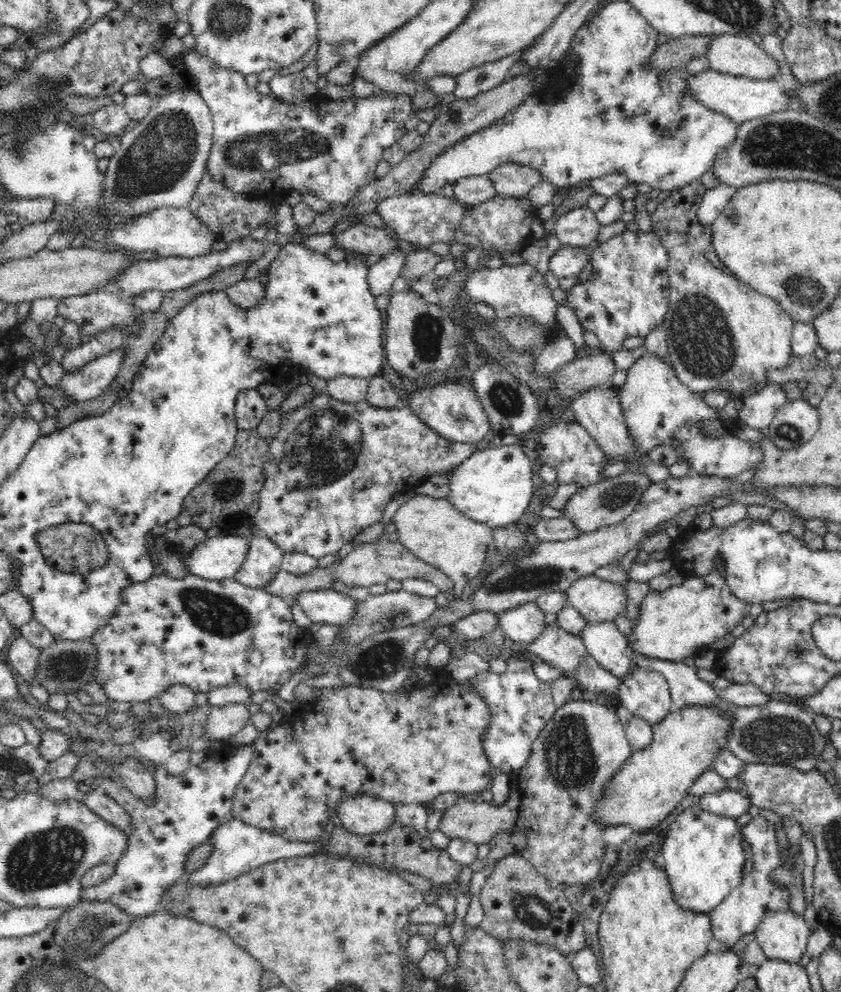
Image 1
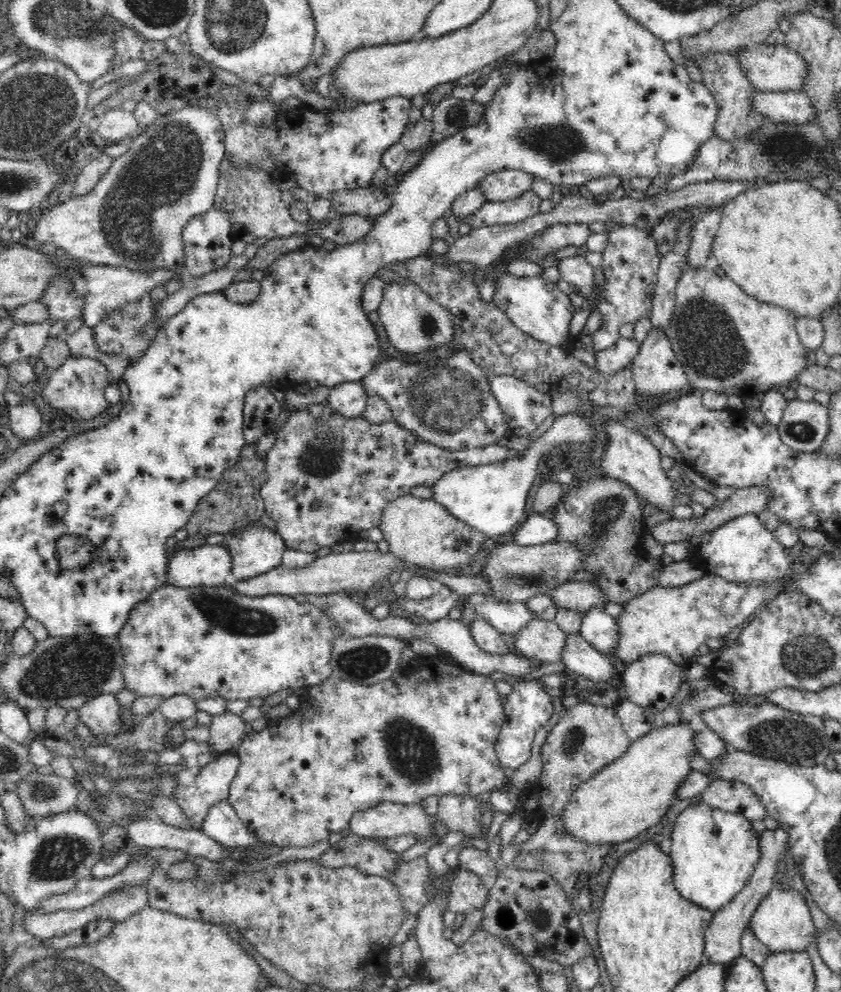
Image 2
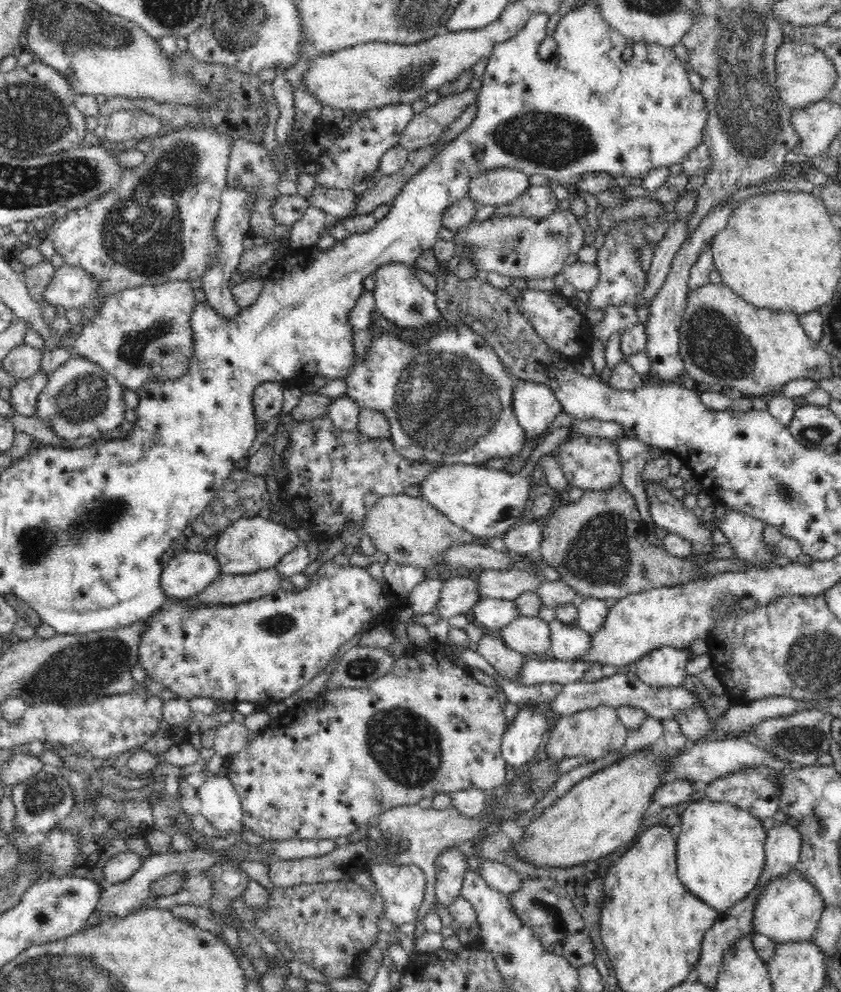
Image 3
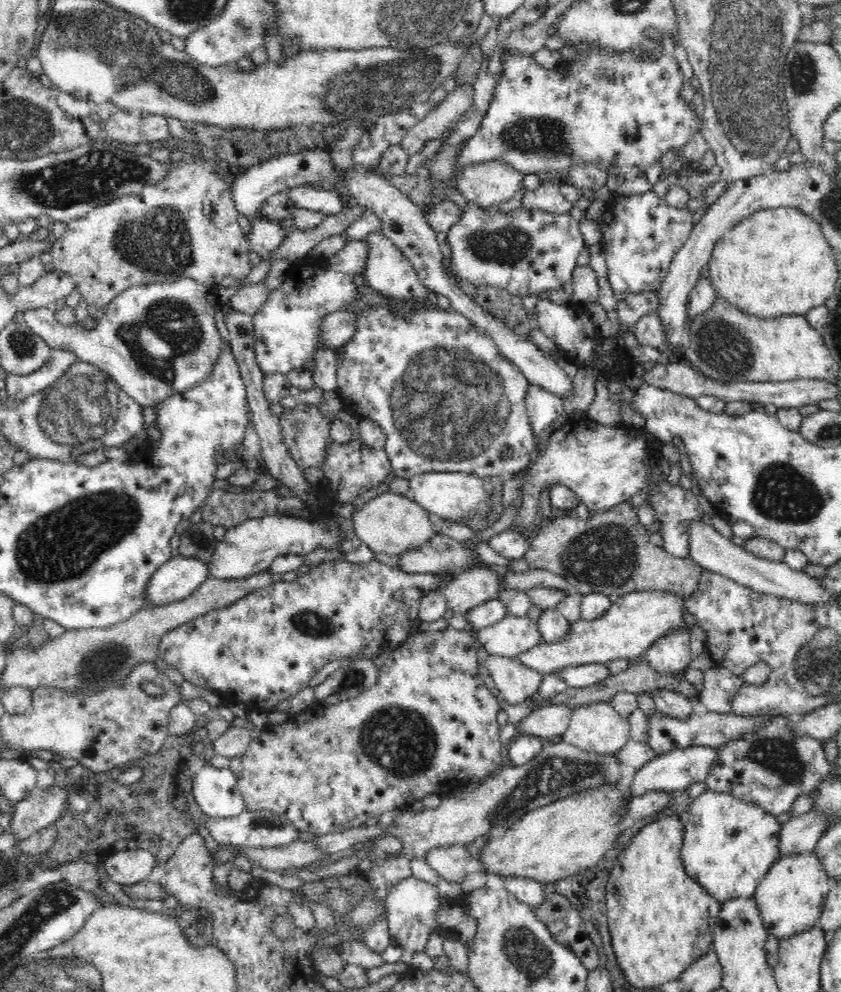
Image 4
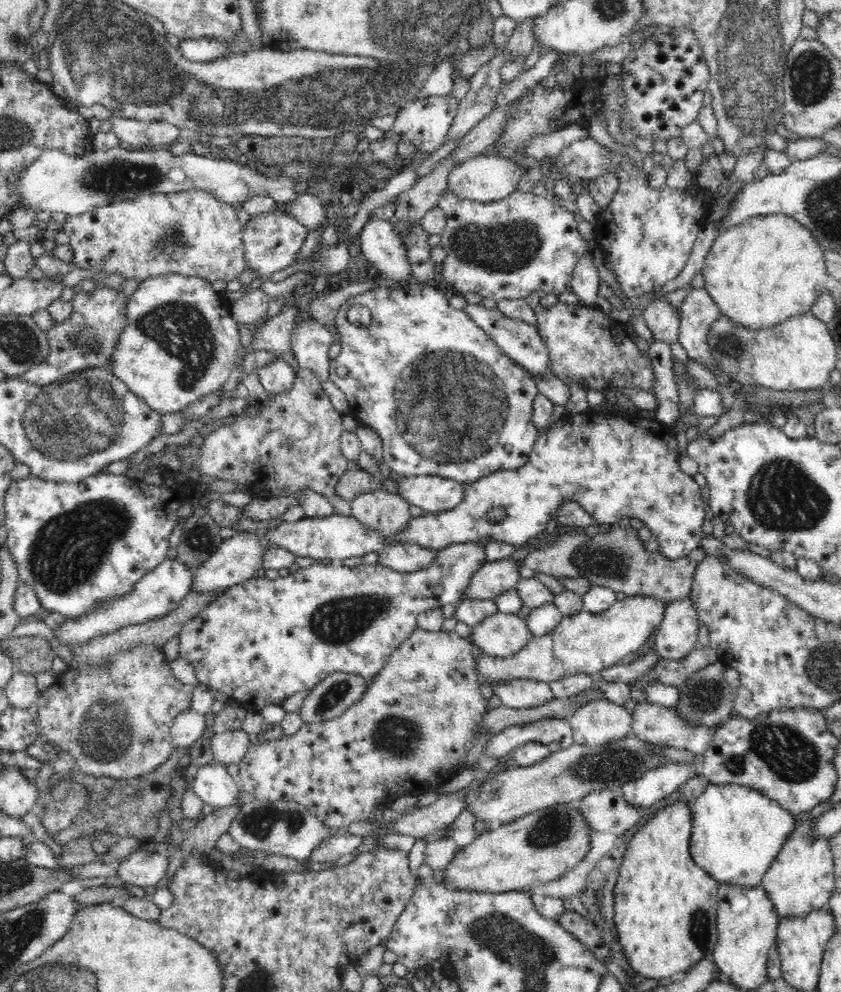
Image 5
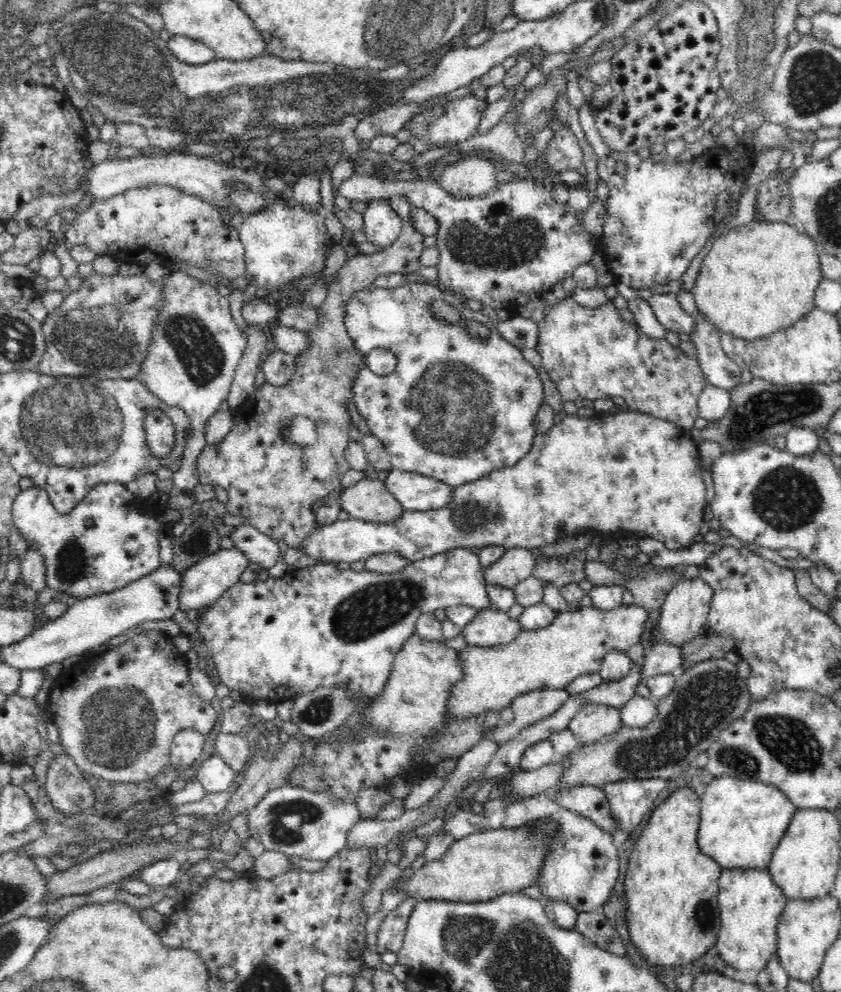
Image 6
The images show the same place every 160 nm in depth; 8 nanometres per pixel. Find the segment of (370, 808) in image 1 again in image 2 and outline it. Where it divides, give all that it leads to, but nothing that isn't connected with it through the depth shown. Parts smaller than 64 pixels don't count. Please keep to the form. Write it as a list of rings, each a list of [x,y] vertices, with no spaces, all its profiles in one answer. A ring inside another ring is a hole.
[[[381,802],[374,808],[359,810],[352,815],[349,828],[352,833],[364,838],[384,839],[415,834],[418,841],[441,832],[435,818],[424,811],[420,803],[399,805]]]

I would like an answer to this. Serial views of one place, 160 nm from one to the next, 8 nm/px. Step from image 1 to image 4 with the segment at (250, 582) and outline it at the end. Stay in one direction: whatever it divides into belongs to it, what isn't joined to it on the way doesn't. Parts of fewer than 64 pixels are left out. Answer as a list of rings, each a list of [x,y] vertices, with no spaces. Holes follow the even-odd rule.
[[[278,513],[264,518],[252,518],[227,530],[210,557],[208,576],[220,580],[246,578],[260,571],[268,571],[278,556],[285,554],[305,556],[319,546],[327,550],[336,549],[343,555],[346,552],[346,543],[344,539],[340,540],[336,531],[324,523],[308,522],[304,518]]]

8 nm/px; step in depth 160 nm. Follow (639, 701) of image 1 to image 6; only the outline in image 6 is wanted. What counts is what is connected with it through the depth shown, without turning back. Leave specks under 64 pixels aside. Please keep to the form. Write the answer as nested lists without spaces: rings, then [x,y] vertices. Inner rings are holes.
[[[699,576],[676,582],[660,608],[659,625],[663,640],[681,647],[682,644],[686,644],[702,634],[707,624],[712,597],[713,590]]]

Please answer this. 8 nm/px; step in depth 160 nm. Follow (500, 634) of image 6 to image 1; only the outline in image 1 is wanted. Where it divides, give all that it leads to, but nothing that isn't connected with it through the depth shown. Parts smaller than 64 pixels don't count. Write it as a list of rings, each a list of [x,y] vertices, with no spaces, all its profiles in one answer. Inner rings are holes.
[[[547,625],[540,636],[524,645],[526,651],[540,656],[545,663],[560,668],[562,674],[575,681],[578,666],[586,658],[587,650],[580,635],[569,633],[557,625]]]

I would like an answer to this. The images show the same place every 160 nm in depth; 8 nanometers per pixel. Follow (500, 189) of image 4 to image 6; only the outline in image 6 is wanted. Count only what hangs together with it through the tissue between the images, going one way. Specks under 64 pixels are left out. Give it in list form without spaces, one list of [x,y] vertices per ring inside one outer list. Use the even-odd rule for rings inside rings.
[[[468,156],[465,160],[448,165],[438,183],[454,198],[480,198],[507,178],[496,176],[496,169],[488,159]]]

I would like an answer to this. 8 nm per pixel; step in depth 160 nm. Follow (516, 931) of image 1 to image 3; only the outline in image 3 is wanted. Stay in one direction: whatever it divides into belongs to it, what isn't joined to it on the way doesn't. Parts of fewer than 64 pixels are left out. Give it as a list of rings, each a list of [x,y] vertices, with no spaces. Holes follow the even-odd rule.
[[[524,877],[521,885],[507,897],[514,914],[538,935],[548,952],[563,956],[576,969],[594,963],[595,946],[585,920],[575,909],[569,891],[560,883],[551,878]]]

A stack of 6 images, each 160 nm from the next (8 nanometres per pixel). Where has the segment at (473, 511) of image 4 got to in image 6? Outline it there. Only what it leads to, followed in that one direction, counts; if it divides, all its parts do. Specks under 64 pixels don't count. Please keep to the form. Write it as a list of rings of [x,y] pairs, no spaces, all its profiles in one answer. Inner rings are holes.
[[[391,469],[385,485],[405,511],[438,510],[452,500],[451,486],[423,474]]]

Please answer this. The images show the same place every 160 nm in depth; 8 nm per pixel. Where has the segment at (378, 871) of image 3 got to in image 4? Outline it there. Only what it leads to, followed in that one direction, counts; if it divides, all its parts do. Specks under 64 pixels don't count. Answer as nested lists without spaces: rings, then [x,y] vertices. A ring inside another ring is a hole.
[[[414,875],[388,887],[385,896],[385,916],[387,916],[393,944],[401,948],[403,962],[407,963],[413,952],[425,951],[428,936],[434,929],[440,932],[436,911],[439,907],[439,899],[437,887],[414,877]]]

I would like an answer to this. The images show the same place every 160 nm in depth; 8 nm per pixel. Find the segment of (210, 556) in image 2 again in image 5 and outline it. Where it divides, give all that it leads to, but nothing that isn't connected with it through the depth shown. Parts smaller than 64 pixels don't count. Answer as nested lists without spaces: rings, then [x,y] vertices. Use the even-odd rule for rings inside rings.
[[[167,557],[162,564],[144,574],[134,584],[134,588],[122,596],[120,600],[106,602],[106,604],[102,602],[100,608],[96,608],[90,614],[84,614],[82,617],[66,618],[64,624],[58,630],[53,631],[54,635],[62,644],[82,644],[98,635],[108,634],[125,626],[145,623],[163,617],[175,606],[178,606],[178,603],[182,602],[182,599],[191,591],[192,576],[194,576],[193,568],[178,560],[178,557]]]

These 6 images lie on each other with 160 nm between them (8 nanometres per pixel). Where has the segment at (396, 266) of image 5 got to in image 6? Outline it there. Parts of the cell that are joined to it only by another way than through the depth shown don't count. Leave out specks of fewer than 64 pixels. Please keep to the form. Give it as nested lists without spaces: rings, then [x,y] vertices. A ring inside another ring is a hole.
[[[388,198],[374,200],[363,212],[363,226],[367,241],[384,250],[399,238],[403,217],[389,203]]]

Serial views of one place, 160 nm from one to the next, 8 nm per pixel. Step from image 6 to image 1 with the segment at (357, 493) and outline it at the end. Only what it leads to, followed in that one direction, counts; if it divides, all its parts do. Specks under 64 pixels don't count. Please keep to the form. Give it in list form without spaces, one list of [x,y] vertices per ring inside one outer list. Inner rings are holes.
[[[415,494],[402,504],[393,516],[398,541],[416,558],[435,566],[449,576],[458,586],[478,576],[482,570],[486,550],[493,542],[492,529],[486,524],[467,518],[448,499]]]

